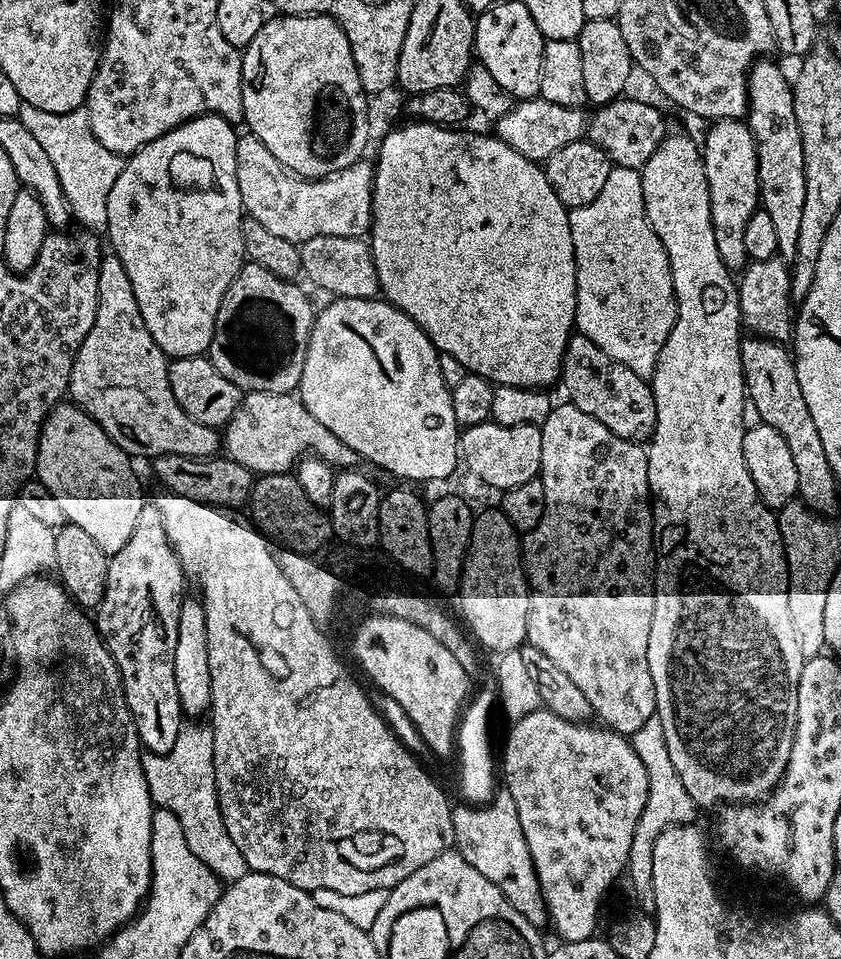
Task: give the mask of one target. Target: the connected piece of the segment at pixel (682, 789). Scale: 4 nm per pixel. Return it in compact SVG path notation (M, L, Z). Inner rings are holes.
M656 715L651 716L630 739L638 758L642 758L642 766L646 766L648 793L642 818L638 818L638 826L634 826L634 842L630 842L626 876L627 879L632 879L632 888L640 899L639 907L648 910L654 905L654 842L658 842L666 829L687 825L691 821L688 819L698 812L698 806L690 798L686 786L682 786L682 778L678 778L678 770L674 770L674 762L670 762L670 750L666 750L666 734L662 734L662 722Z

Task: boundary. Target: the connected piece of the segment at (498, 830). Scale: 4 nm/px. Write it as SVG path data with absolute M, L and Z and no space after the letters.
M506 790L495 793L491 800L480 807L460 802L452 810L453 828L456 835L455 851L466 858L478 874L490 878L498 890L530 922L535 928L544 930L549 927L548 906L536 877L536 870L530 858L530 846L526 846L526 838L522 834L522 822L518 819L518 810L514 806L514 798Z

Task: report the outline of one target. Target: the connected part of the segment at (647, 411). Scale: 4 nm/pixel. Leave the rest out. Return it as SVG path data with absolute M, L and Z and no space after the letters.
M579 334L568 337L560 367L560 380L568 391L567 399L578 410L598 418L606 430L614 430L618 438L637 442L651 441L656 429L656 403L651 383L645 377L634 374L622 362L614 362L606 350L598 350L590 338Z

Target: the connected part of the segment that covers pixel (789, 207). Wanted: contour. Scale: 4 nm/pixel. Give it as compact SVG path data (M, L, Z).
M761 58L752 65L752 69L748 71L748 114L746 117L748 129L752 131L752 137L756 143L756 157L758 158L758 172L760 174L760 203L762 210L766 214L770 214L774 225L776 237L778 237L777 253L781 260L785 262L795 261L796 251L798 250L798 233L800 223L802 223L802 206L806 206L806 170L804 169L804 155L802 154L802 130L798 130L798 118L794 118L794 94L789 77L784 77L784 72L778 65L772 61L772 58Z

